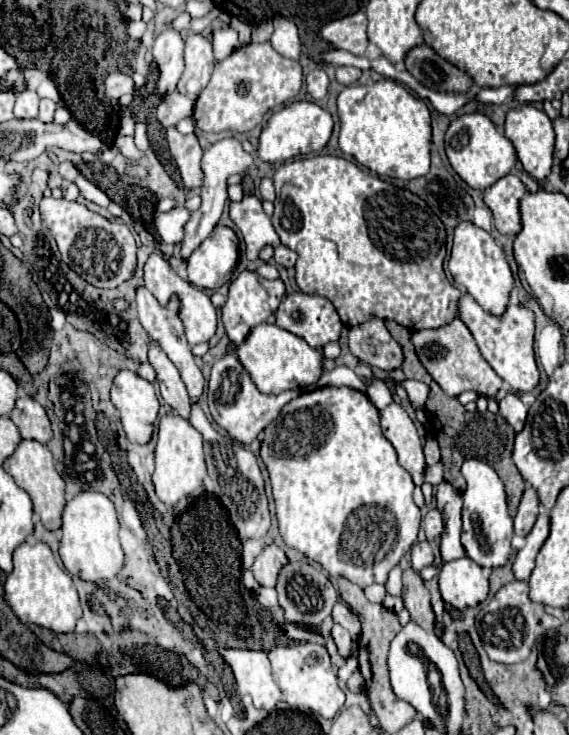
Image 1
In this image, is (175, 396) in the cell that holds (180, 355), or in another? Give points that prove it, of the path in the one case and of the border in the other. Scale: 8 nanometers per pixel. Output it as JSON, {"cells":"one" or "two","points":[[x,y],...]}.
{"cells":"two","points":[[149,339],[157,340],[160,343],[164,354],[168,356],[178,369],[178,372],[180,372],[180,376],[189,394],[191,405]]}

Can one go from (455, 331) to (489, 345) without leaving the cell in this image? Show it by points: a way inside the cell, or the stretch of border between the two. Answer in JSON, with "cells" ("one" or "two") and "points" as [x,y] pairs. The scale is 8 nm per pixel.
{"cells":"two","points":[[459,317],[472,333],[484,360],[502,378],[505,385]]}

